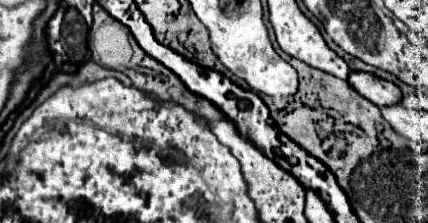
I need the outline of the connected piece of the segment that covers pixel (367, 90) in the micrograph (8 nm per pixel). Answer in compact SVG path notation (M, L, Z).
M352 71L348 75L348 83L368 101L372 101L374 105L394 105L400 103L402 93L400 89L392 83L386 81L382 77L376 77L372 73L364 73L364 71Z

